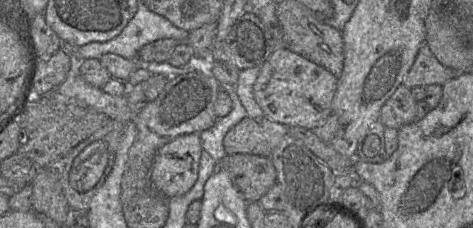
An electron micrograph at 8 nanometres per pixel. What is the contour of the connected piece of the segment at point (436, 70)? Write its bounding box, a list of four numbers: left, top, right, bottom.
[402,43,456,89]

